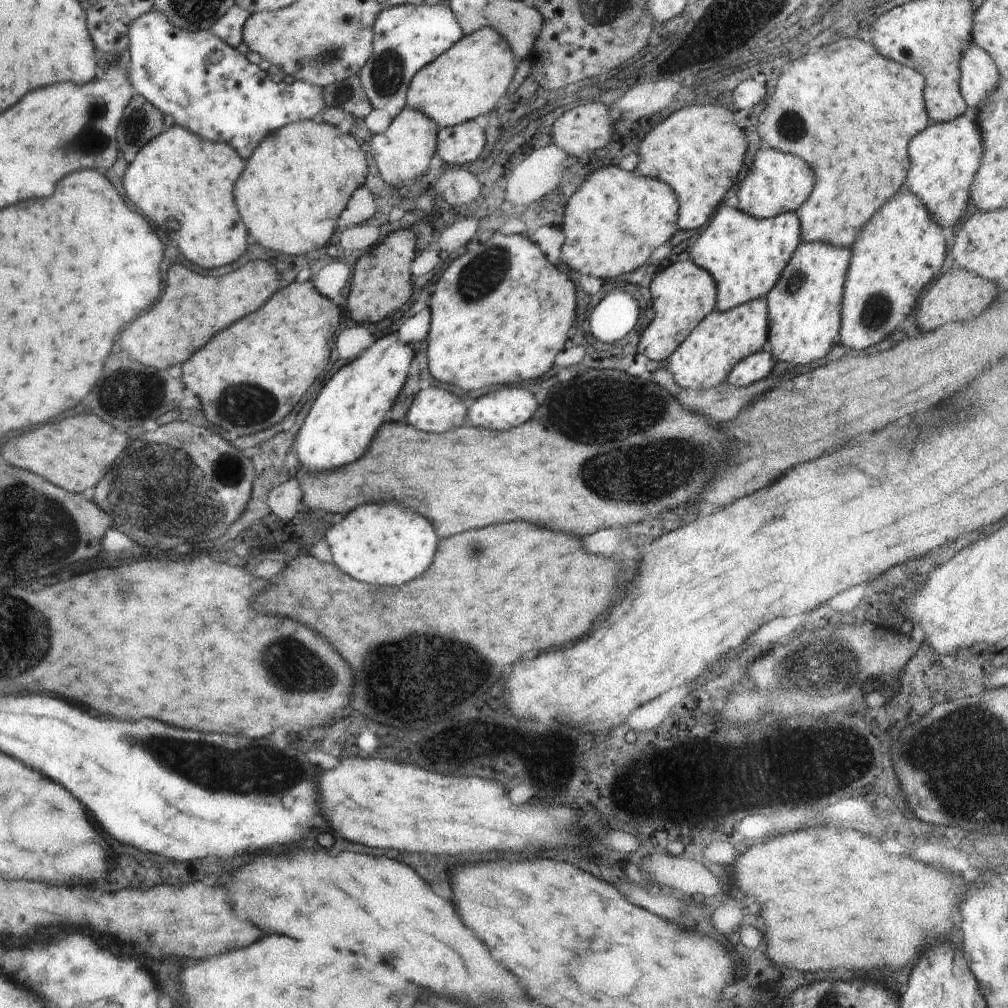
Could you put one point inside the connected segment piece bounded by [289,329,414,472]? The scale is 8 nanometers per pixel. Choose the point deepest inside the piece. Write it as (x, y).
(353, 403)

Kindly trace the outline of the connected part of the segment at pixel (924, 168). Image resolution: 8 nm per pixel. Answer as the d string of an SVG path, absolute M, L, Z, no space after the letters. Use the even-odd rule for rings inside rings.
M965 114L949 122L930 122L922 132L918 132L910 140L908 154L910 154L910 170L908 170L904 189L918 196L932 214L932 218L950 232L950 226L958 225L965 217L966 208L970 203L970 184L974 180L976 170L980 168L983 145L978 124L969 120Z

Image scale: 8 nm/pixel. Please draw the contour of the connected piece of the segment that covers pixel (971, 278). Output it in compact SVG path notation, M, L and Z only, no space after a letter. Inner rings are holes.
M960 268L942 274L932 282L930 288L923 293L916 304L916 324L922 332L937 330L946 322L957 322L976 318L996 300L996 284L982 279L980 276Z

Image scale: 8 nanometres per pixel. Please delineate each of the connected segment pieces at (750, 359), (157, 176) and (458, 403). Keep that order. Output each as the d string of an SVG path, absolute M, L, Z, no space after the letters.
M762 350L740 360L726 378L734 387L746 387L754 382L767 378L776 361L770 351Z
M173 125L149 140L128 165L124 176L124 190L128 198L150 216L162 230L168 232L170 240L178 242L182 254L202 268L222 268L234 262L246 252L246 228L234 204L234 182L244 170L244 160L224 142L202 140L182 126Z
M430 386L416 394L408 410L406 422L418 430L446 432L467 424L467 408L468 403L460 400L452 392Z

